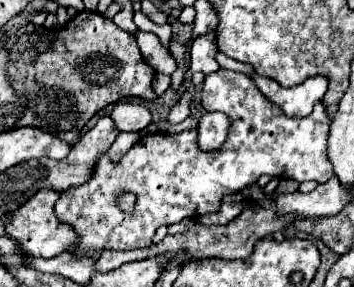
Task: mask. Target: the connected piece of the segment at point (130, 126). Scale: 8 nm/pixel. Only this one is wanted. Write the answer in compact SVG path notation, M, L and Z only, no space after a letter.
M132 102L116 104L110 118L114 120L120 132L140 132L152 122L150 110L142 104L132 104Z

